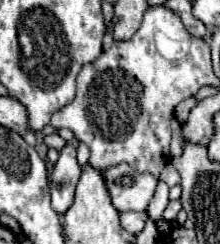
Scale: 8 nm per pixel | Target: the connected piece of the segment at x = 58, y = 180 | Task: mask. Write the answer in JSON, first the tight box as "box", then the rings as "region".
{"box":[50,144,81,214],"region":[[[67,144],[59,152],[59,160],[57,160],[55,170],[50,175],[51,206],[55,212],[65,214],[69,210],[79,176],[81,176],[81,168],[77,164],[75,148],[71,144]]]}

